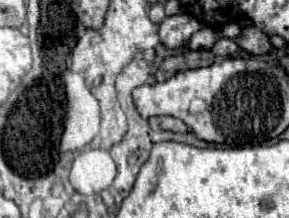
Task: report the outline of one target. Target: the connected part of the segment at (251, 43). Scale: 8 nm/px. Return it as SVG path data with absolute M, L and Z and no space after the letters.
M256 26L242 28L242 32L236 36L236 44L240 48L244 48L246 52L256 54L256 56L266 54L272 48L270 42L268 42L268 38L266 38L266 34L260 32L260 28L256 28Z

